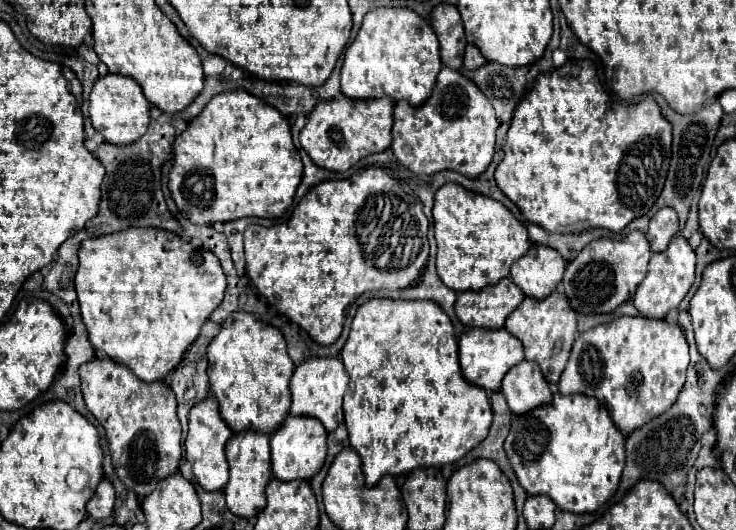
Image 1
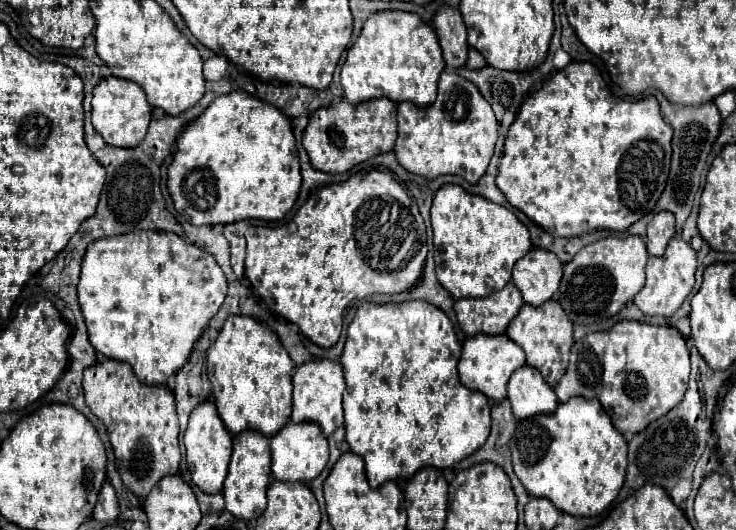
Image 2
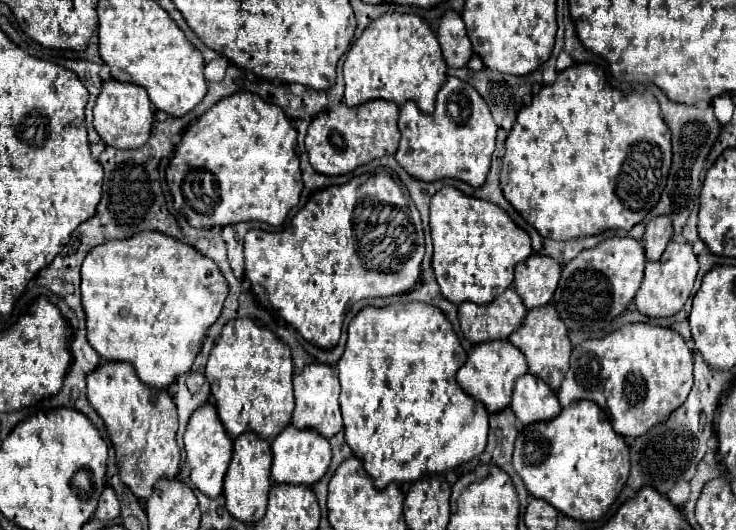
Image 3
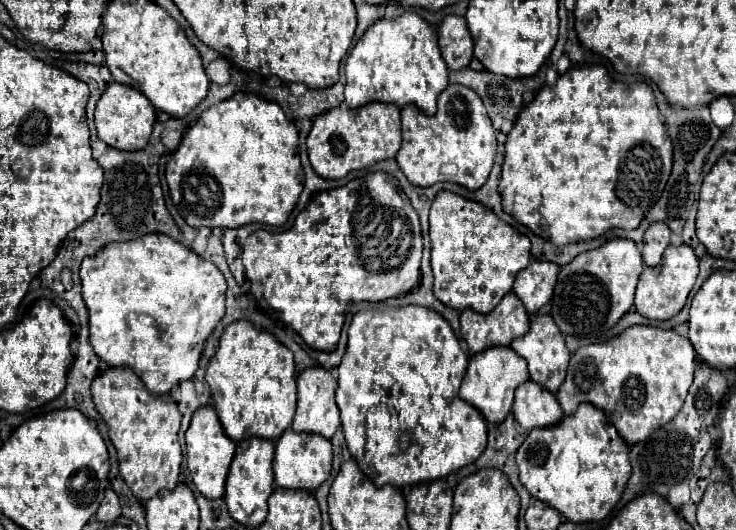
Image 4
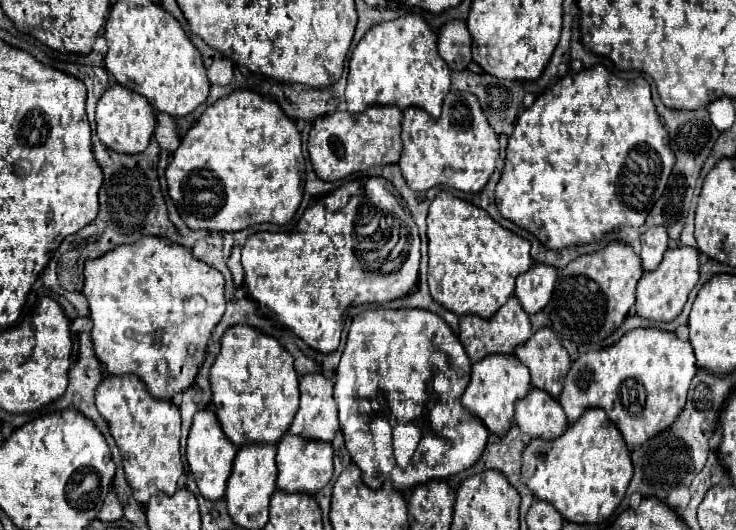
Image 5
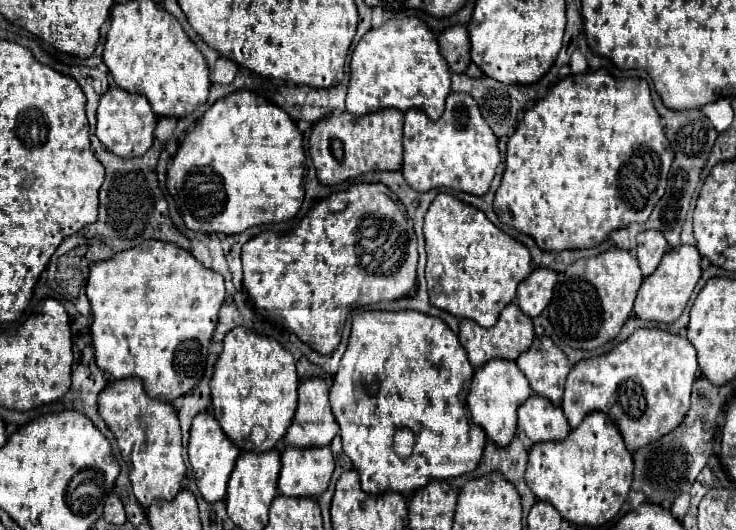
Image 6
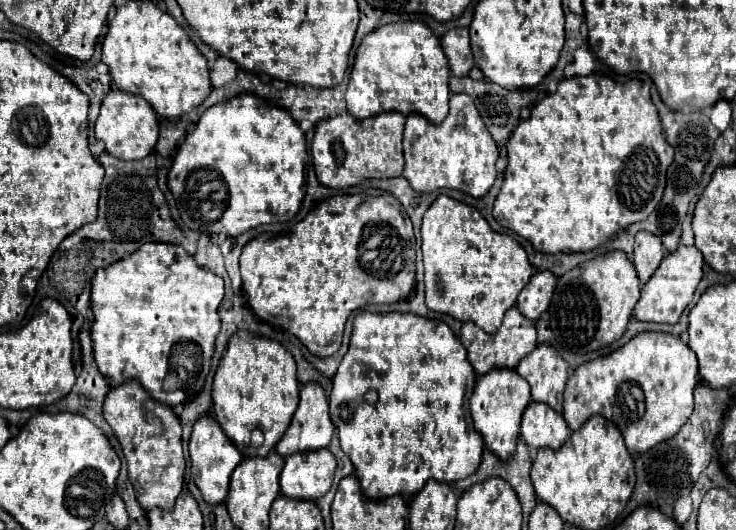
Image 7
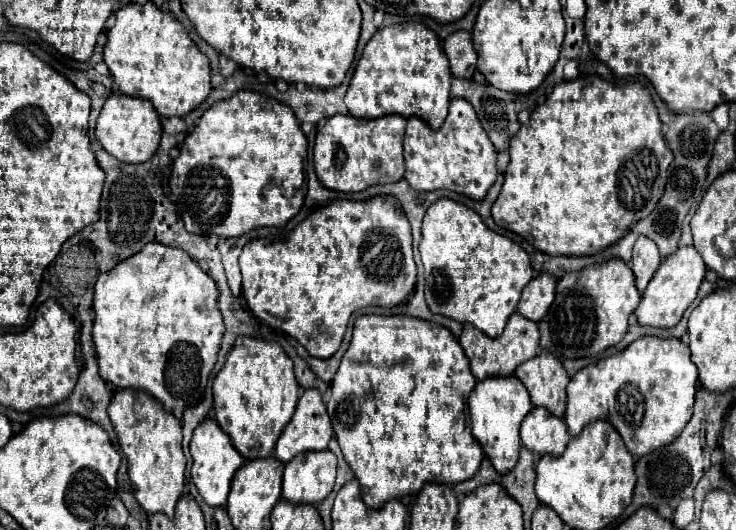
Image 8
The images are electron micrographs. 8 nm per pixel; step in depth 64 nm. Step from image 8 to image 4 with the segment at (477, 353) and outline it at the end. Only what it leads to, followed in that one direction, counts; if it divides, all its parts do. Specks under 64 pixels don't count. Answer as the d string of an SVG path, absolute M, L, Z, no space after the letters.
M508 292L488 314L480 314L476 310L460 312L462 338L468 342L470 354L496 344L508 346L516 336L528 332L528 322L528 312L514 292Z

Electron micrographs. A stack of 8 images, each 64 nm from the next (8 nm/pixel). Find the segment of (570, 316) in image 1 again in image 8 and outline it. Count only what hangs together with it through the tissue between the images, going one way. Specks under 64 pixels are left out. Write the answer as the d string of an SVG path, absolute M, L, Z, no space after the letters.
M542 350L538 356L520 364L514 372L528 388L534 406L548 408L554 416L562 416L566 410L566 384L570 382L562 362Z

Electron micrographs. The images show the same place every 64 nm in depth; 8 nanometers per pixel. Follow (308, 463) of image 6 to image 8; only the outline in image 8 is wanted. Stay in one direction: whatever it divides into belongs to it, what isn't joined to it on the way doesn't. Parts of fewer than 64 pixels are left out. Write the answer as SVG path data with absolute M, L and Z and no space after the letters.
M330 450L294 456L282 476L282 498L294 504L318 504L334 488L336 456Z

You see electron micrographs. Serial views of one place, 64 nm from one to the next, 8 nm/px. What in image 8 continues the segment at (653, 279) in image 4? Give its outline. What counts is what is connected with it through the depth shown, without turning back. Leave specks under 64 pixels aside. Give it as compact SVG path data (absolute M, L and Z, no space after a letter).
M684 246L684 248L678 248L674 254L670 254L660 264L658 272L646 286L646 292L642 294L642 300L634 312L638 318L638 324L656 326L656 328L676 326L680 322L682 314L686 312L686 308L694 302L700 282L704 280L704 272L706 272L706 264L694 246Z

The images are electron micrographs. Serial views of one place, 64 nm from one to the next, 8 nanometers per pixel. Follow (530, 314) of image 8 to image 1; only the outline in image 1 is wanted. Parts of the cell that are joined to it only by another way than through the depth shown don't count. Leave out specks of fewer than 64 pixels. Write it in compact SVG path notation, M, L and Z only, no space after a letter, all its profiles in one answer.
M532 244L526 256L512 264L510 278L530 298L546 298L562 280L566 260L550 246Z

